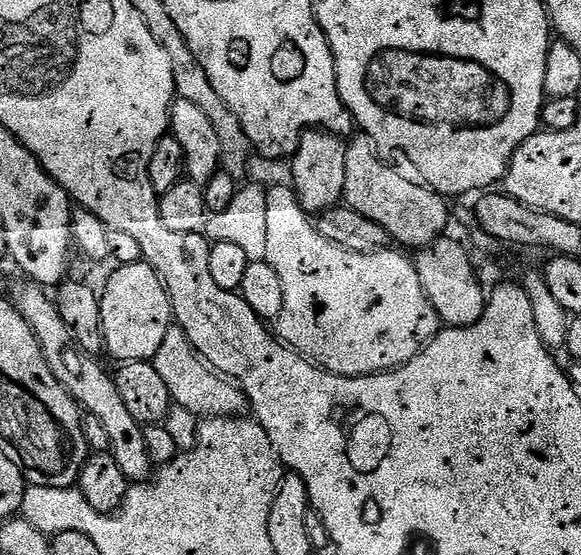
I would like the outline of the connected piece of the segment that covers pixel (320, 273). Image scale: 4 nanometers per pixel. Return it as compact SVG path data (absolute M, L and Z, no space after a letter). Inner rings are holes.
M288 183L271 186L266 195L266 261L270 263L270 267L274 267L274 271L278 271L278 279L282 279L284 302L282 303L282 315L278 315L274 322L275 336L288 348L295 349L303 357L308 358L313 365L328 373L343 377L365 377L396 369L400 365L410 363L410 359L414 359L414 355L422 352L442 328L438 311L434 311L434 307L422 287L422 279L418 279L416 262L407 252L385 247L376 249L372 253L359 253L350 251L346 247L338 247L338 243L330 243L330 239L326 239L326 235L322 235L316 230L313 218L305 213L304 208L300 205L300 200L296 197L296 190Z

